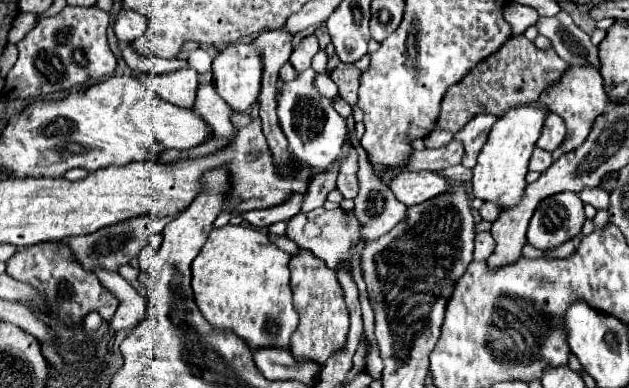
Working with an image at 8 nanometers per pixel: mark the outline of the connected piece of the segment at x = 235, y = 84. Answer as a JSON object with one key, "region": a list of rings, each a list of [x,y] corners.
{"region":[[[239,42],[225,46],[213,60],[213,86],[217,94],[235,110],[245,112],[257,102],[259,96],[259,84],[261,84],[261,72],[263,72],[263,60],[259,56],[259,50],[253,48],[251,42]]]}

